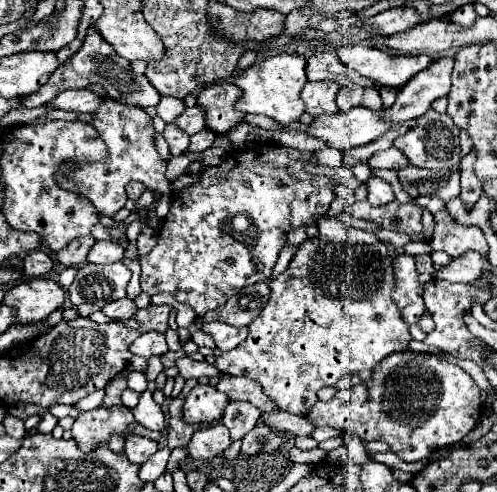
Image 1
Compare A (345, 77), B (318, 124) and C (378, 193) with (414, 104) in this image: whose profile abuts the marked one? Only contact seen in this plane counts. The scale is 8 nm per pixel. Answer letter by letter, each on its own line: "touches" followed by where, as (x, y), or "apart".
A: apart
B: touches (387, 119)
C: apart

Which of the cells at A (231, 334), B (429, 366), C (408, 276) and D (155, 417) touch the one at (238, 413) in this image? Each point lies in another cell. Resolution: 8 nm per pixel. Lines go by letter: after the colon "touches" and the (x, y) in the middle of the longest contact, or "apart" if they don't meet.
A: apart
B: apart
C: apart
D: apart

